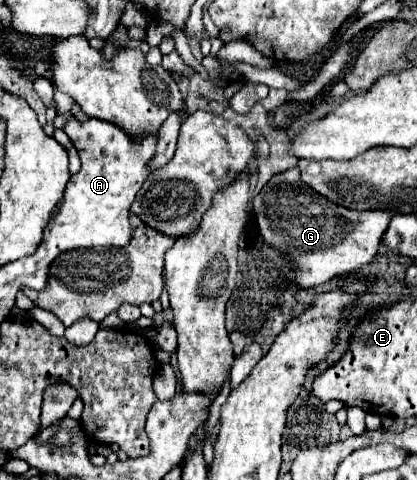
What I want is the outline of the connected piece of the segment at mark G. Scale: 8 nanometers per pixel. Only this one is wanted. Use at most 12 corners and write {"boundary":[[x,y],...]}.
{"boundary":[[297,168],[253,198],[301,288],[369,264],[393,214],[333,204]]}

